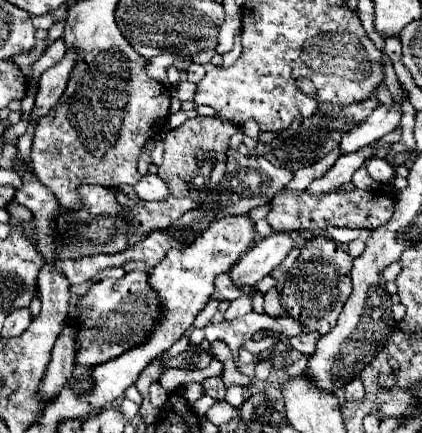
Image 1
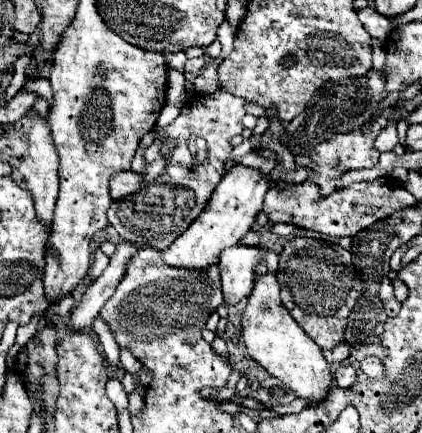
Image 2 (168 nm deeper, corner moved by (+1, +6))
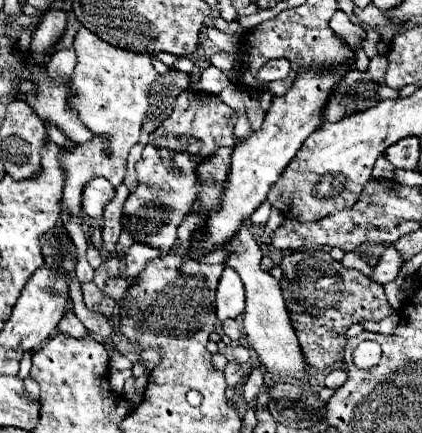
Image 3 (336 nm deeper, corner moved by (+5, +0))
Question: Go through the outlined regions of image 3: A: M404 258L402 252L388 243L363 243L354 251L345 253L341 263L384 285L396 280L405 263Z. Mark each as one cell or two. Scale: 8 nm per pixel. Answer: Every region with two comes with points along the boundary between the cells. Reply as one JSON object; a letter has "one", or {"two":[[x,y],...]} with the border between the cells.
{"A":{"two":[[391,246],[378,257],[370,277]]}}

